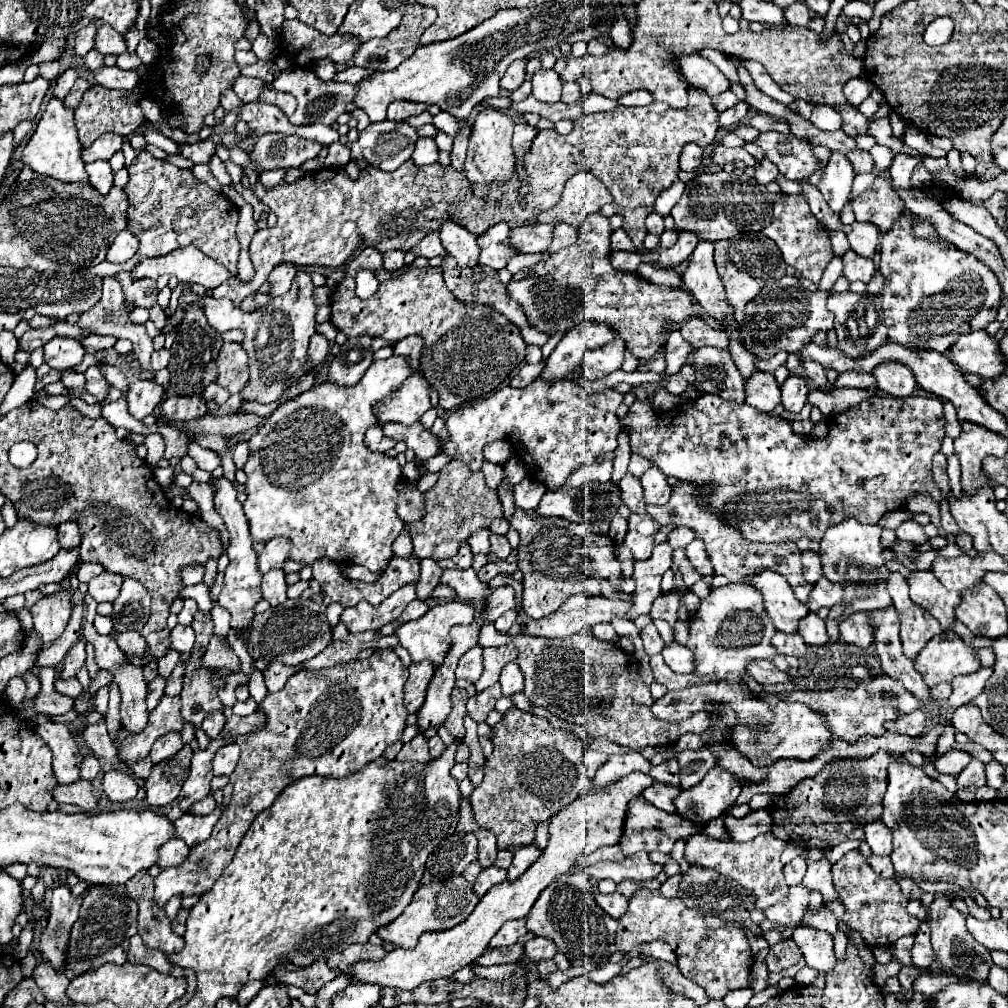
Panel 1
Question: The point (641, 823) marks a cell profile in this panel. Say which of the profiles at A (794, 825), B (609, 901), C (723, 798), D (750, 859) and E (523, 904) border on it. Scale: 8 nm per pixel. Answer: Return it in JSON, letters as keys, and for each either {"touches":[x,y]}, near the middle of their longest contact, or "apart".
{"A":"apart","B":"apart","C":{"touches":[687,820]},"D":{"touches":[692,835]},"E":{"touches":[625,816]}}

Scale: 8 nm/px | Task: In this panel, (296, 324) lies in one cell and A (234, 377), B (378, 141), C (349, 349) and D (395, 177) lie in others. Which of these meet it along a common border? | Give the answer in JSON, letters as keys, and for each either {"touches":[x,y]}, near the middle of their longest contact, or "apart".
{"A":{"touches":[248,366]},"B":"apart","C":"apart","D":{"touches":[241,300]}}

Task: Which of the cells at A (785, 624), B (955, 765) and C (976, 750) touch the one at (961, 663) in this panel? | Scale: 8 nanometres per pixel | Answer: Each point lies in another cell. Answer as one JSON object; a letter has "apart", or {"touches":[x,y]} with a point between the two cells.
{"A":"apart","B":"apart","C":"apart"}

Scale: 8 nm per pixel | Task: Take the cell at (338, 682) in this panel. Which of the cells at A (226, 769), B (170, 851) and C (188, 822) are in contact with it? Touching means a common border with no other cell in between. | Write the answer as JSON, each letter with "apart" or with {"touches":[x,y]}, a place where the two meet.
{"A":{"touches":[238,759]},"B":{"touches":[180,863]},"C":{"touches":[211,832]}}

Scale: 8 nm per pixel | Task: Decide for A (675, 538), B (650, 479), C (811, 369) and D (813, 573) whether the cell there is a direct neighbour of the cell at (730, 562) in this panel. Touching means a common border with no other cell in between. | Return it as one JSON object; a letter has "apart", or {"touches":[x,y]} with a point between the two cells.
{"A":{"touches":[687,527]},"B":{"touches":[664,503]},"C":"apart","D":{"touches":[802,571]}}

